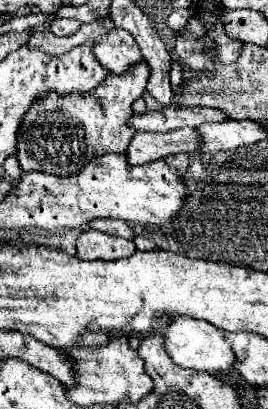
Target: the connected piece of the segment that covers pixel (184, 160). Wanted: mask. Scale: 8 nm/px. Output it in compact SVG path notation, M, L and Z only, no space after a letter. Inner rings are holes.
M171 155L171 157L165 157L165 161L167 161L173 169L177 169L177 173L179 173L181 179L185 177L185 171L187 171L187 167L189 167L189 155Z

